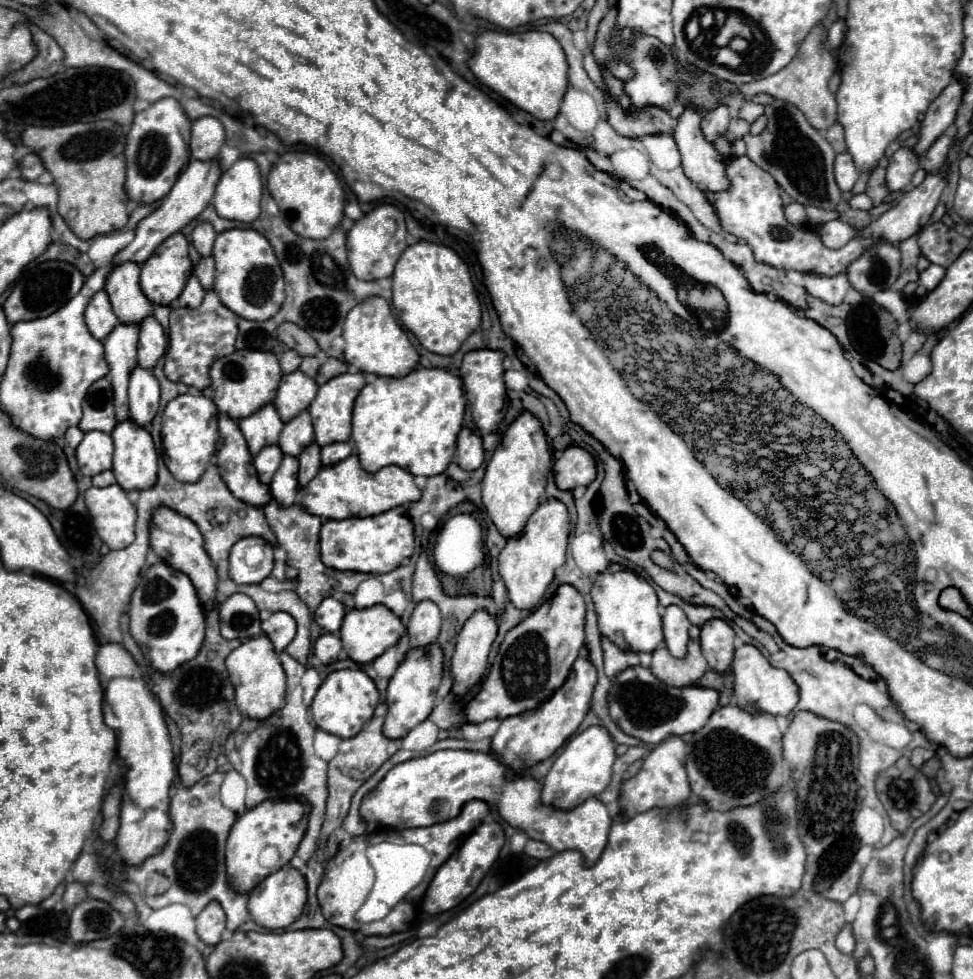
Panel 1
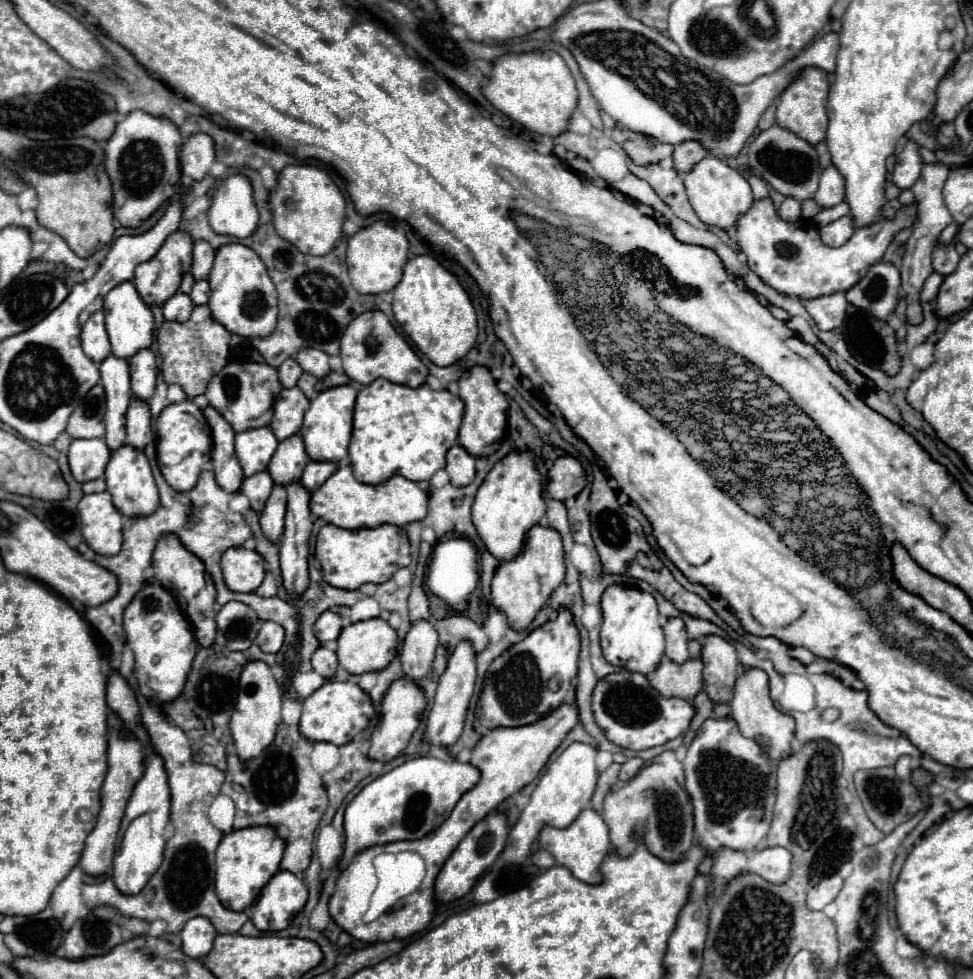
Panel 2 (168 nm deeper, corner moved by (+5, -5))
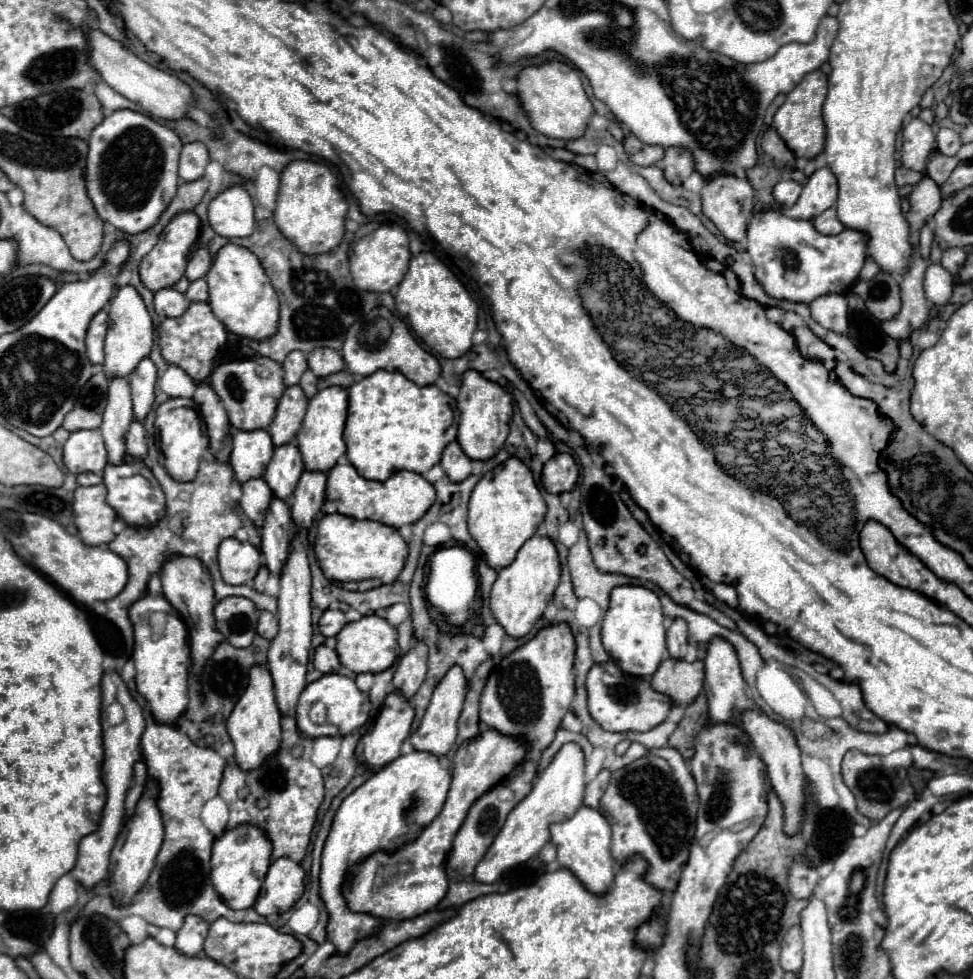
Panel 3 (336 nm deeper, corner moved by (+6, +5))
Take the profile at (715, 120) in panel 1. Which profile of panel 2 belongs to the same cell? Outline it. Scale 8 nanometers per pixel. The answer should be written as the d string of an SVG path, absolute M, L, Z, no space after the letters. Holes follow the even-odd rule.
M685 140L685 142L681 142L681 144L675 146L675 152L673 152L675 170L687 172L691 166L695 166L695 162L703 160L705 156L709 156L709 150L701 142L697 142L697 140Z

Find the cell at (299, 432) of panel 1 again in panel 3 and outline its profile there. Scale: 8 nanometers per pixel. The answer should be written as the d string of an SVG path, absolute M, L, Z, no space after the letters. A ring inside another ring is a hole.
M292 442L274 450L274 456L266 468L264 480L276 498L288 502L290 496L294 494L294 488L302 472L304 472L302 456L298 446Z

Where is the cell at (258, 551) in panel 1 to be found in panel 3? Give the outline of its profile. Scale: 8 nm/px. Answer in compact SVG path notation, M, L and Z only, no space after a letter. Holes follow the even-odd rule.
M228 538L218 546L218 566L226 584L248 584L260 564L260 552L250 542Z

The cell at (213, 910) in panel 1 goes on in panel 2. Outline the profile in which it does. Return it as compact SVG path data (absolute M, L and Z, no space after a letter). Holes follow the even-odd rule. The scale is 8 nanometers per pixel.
M195 916L191 918L185 928L181 930L181 940L183 940L183 950L187 956L191 958L203 958L209 954L209 950L213 948L213 940L215 940L217 932L213 928L213 924L203 918L203 916Z

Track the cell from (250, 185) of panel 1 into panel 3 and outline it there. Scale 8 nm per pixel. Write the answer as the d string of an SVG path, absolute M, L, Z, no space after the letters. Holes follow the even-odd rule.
M242 186L218 194L208 206L208 224L218 236L246 238L254 232L254 204Z

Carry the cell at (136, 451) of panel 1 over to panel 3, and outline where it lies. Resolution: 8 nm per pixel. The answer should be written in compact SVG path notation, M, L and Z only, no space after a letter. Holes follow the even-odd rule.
M126 456L122 466L106 466L104 468L104 486L108 488L106 502L114 508L116 516L126 522L130 528L152 528L164 516L166 500L160 484L156 482L154 474L144 466L144 462Z

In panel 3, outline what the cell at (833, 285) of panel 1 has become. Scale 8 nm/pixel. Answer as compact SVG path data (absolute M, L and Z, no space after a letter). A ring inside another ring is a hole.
M826 294L820 296L810 304L812 318L822 324L826 330L832 330L836 334L848 336L850 324L848 324L848 302L846 296L840 294Z

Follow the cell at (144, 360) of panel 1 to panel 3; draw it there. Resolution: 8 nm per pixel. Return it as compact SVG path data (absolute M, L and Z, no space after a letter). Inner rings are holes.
M144 358L136 370L128 376L128 384L132 388L132 404L134 404L134 418L144 422L146 414L154 404L154 384L156 384L156 366L150 358Z

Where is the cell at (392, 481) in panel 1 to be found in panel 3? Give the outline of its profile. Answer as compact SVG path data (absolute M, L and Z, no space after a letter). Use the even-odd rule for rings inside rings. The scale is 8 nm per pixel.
M336 464L328 472L326 498L332 500L338 512L344 516L352 516L358 520L378 520L392 528L400 528L404 524L418 522L428 512L428 508L436 500L436 490L426 478L416 472L402 470L390 476L386 482L374 482L362 478L352 464Z

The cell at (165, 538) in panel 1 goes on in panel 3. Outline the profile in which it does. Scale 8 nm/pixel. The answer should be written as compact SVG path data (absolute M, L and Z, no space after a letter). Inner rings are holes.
M174 556L170 558L160 572L160 580L162 580L162 592L164 598L180 612L180 616L184 618L186 626L188 626L188 634L190 634L190 648L192 648L192 672L200 678L202 668L206 664L206 660L212 656L212 652L216 650L216 646L222 642L222 634L216 630L214 624L214 590L212 590L212 580L208 576L208 572L204 570L202 562L196 558L184 558L184 556Z

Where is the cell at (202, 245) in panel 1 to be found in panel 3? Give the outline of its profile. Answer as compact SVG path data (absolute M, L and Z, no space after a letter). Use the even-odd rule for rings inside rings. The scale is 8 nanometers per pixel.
M202 246L202 248L192 256L192 260L188 262L186 278L188 278L190 282L194 282L194 280L198 280L198 278L204 278L204 276L206 276L206 272L210 270L210 264L212 264L212 260L210 260L208 248L206 248L206 246Z

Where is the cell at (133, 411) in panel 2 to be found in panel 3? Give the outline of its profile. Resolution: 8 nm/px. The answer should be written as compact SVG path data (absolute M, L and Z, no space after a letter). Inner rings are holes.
M138 420L130 424L128 436L126 436L126 450L128 450L128 456L136 460L144 460L144 456L148 454L148 436L144 432L144 426Z

